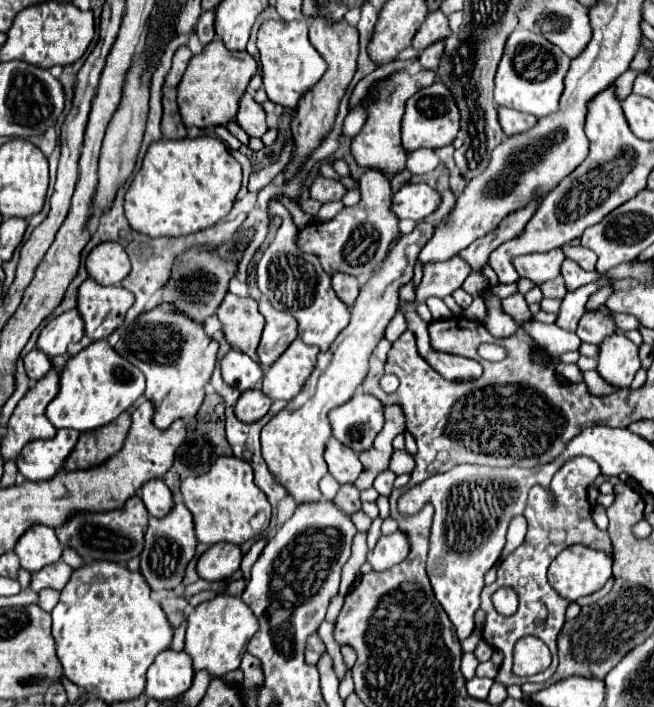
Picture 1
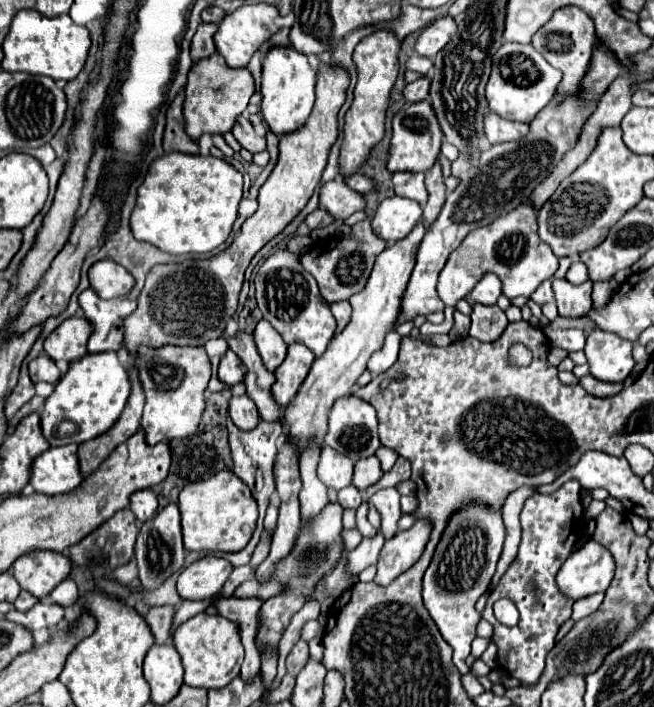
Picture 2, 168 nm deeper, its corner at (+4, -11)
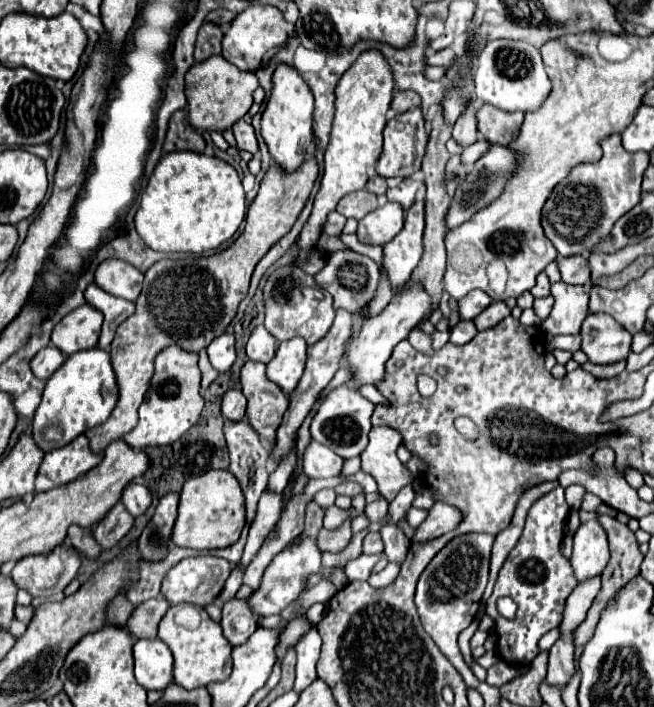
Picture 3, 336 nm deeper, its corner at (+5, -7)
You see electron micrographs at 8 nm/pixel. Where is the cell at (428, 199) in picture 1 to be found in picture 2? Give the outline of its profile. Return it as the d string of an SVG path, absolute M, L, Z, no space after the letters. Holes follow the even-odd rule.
M391 197L381 201L379 209L375 211L375 217L371 219L371 227L379 239L387 243L395 243L403 239L407 233L411 233L411 229L421 219L421 215L423 211L417 201Z

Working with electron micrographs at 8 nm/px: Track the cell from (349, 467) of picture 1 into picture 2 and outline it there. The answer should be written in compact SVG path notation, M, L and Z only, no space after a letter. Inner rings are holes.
M331 447L321 449L321 459L317 465L317 477L333 489L343 489L351 485L353 479L353 461L345 459Z

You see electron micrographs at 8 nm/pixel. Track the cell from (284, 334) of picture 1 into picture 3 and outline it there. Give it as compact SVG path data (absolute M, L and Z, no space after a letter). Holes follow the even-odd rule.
M258 325L250 339L248 339L248 345L246 345L246 355L248 359L252 361L260 361L260 363L270 363L272 357L276 355L276 347L278 347L278 341L266 331L264 325Z

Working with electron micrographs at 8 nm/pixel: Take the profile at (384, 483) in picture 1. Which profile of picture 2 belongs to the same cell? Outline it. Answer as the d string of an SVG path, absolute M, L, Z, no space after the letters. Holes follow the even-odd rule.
M395 487L391 489L381 489L371 497L371 505L379 511L381 515L381 533L387 539L395 537L397 533L397 521L401 517L401 505L399 505L401 495L397 493Z

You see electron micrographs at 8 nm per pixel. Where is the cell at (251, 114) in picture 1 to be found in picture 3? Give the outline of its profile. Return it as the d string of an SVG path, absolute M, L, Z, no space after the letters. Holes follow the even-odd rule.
M236 121L232 125L232 131L234 131L234 137L238 141L238 149L246 149L250 151L252 155L258 155L258 141L256 141L256 133L254 133L254 127L246 121Z

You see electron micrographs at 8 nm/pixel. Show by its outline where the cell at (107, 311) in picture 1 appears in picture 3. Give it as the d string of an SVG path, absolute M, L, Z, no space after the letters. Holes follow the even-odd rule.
M94 283L86 287L84 297L86 297L88 305L92 305L94 309L98 309L98 311L104 315L102 333L100 333L100 339L98 339L96 347L108 351L108 349L110 349L110 343L112 343L112 339L114 339L114 333L116 333L116 329L118 329L118 325L120 325L126 317L130 317L130 315L134 313L134 303L110 295L110 293L102 291L102 289L100 289L98 285L94 285Z

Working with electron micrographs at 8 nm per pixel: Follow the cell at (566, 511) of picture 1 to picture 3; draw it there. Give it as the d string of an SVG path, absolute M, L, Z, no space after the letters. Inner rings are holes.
M560 485L532 503L522 537L510 551L504 567L500 569L494 593L486 603L486 613L496 621L496 651L510 665L528 667L532 663L532 659L540 651L538 641L542 639L542 635L546 635L550 629L562 623L566 599L570 591L574 591L574 587L578 585L574 573L570 571L568 559L560 553L560 543L564 539L564 525L568 515L570 507L564 497L564 487ZM504 595L512 597L518 605L514 621L504 619L496 611L496 599Z

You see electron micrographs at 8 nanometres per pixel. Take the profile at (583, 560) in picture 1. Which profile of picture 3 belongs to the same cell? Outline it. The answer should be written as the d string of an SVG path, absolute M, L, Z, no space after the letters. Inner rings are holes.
M596 519L582 523L574 533L574 551L570 557L570 565L576 579L586 581L602 575L604 567L608 565L608 559L608 541L600 523Z

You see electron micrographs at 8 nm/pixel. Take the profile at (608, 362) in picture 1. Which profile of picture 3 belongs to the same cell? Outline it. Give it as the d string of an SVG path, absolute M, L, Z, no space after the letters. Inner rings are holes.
M590 313L582 323L582 351L596 365L612 365L624 361L630 353L632 335L620 327L610 315Z

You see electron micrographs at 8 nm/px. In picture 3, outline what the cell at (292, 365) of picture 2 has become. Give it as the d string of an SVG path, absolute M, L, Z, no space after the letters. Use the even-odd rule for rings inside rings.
M290 339L280 343L274 359L268 363L268 379L274 381L286 395L290 395L304 375L306 367L306 341Z

